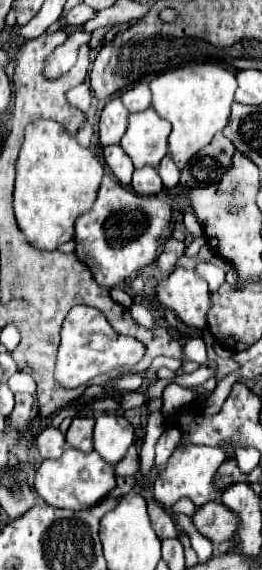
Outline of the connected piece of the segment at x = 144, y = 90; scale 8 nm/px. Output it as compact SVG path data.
M139 83L139 85L131 87L129 91L125 91L125 93L121 95L121 101L123 101L123 105L127 107L129 113L145 111L145 109L151 105L151 95L149 95L147 83Z

